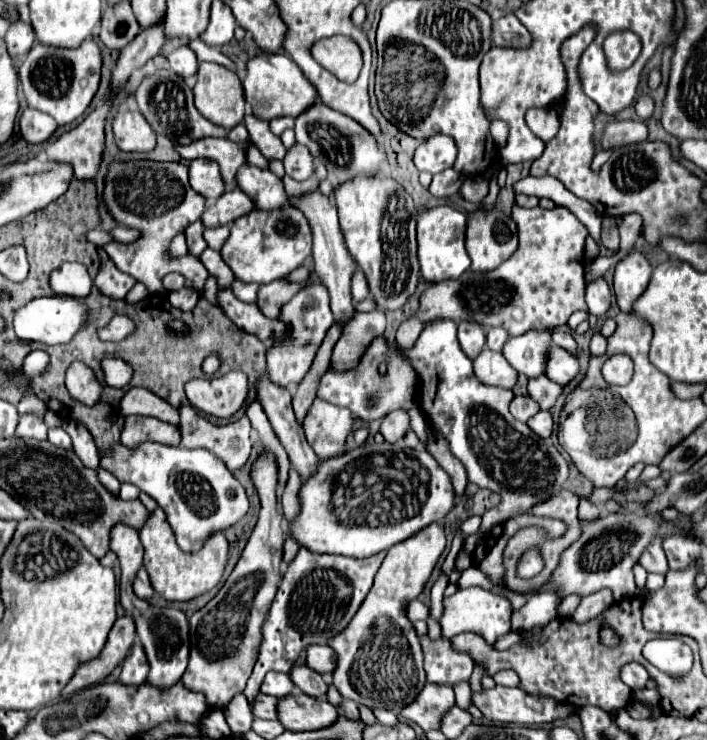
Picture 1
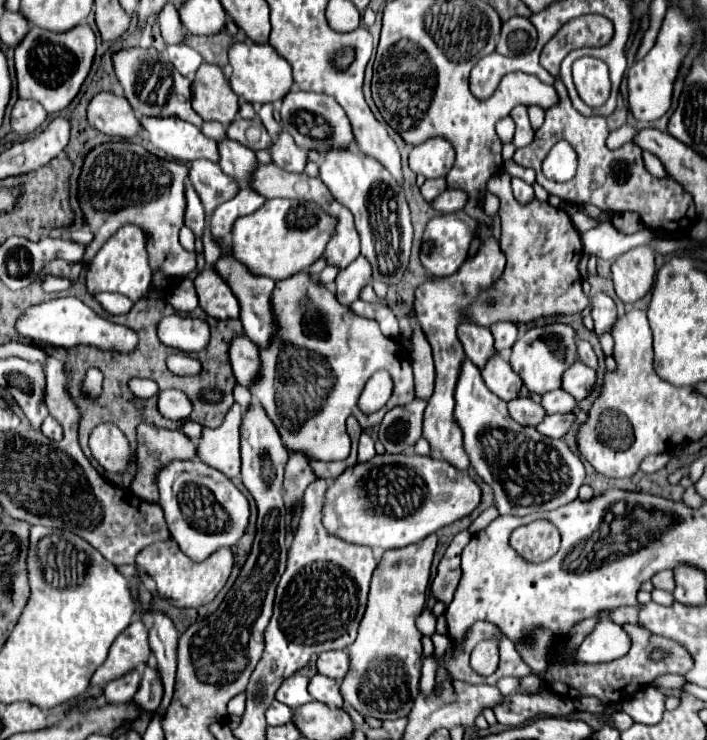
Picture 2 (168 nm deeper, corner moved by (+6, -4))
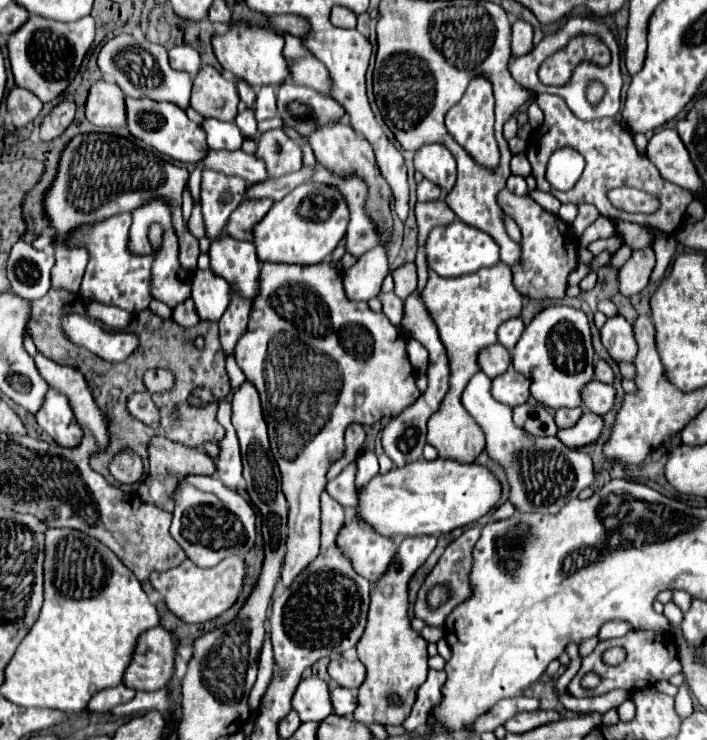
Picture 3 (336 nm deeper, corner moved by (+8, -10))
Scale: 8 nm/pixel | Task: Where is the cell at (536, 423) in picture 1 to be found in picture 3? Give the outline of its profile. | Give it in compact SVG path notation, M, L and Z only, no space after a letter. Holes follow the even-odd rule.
M583 413L581 419L573 427L559 429L557 439L567 447L581 447L581 445L587 445L599 437L601 425L603 425L603 419L599 415Z

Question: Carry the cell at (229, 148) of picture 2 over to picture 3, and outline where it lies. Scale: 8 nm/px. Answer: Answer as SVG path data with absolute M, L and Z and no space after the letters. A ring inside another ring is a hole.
M205 119L203 129L207 133L207 145L213 151L237 151L243 145L243 135L239 135L239 127L235 127L235 123Z

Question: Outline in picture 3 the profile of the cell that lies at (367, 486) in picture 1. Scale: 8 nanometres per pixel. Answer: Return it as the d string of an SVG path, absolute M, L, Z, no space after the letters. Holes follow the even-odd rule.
M419 459L405 467L393 467L391 471L383 475L379 473L367 485L357 489L357 499L359 499L357 515L359 515L359 521L369 525L375 533L383 537L391 537L391 539L441 535L441 533L449 533L457 527L465 527L481 519L499 501L499 495L501 495L501 485L485 467L471 465L471 463L463 465L451 459L433 459L433 461Z

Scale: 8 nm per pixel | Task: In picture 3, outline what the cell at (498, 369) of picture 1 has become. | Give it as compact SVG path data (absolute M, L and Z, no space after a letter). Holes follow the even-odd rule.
M513 367L495 377L493 383L491 383L491 395L499 401L499 403L505 403L509 407L515 407L515 405L523 405L527 399L529 399L529 379L525 375L519 375Z

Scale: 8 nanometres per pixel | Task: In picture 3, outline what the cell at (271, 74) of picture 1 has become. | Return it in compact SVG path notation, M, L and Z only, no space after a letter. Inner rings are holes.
M245 23L231 25L227 29L227 33L223 33L223 35L215 33L213 51L215 51L219 63L223 65L225 71L233 73L233 77L237 81L245 81L247 85L251 85L255 89L263 87L263 85L279 87L291 75L289 63L287 63L287 59L283 55L283 35L279 35L279 33L271 31L271 29L265 29L265 27L253 29L253 27L245 25Z

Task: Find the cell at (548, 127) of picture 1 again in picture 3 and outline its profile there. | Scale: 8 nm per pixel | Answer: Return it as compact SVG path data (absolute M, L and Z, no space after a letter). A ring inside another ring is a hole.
M533 101L533 103L529 105L527 113L529 113L529 125L531 125L533 129L537 129L537 127L543 123L543 111L541 111L539 105Z

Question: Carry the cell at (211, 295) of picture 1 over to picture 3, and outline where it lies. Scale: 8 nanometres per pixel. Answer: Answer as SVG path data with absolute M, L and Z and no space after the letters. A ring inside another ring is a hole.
M203 169L201 177L201 211L209 241L217 241L231 211L243 201L247 183L211 169Z

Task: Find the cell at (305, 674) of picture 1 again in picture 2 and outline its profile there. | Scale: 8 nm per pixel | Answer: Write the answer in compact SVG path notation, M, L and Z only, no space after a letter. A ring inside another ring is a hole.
M315 675L311 677L311 683L309 683L309 693L325 703L325 705L331 705L331 707L343 707L343 697L341 697L341 691L339 691L339 683L331 677L325 677L325 675Z

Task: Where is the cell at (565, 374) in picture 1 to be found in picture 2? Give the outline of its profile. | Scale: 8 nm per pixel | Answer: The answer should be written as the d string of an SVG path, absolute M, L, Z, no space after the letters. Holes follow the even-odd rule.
M577 361L577 365L573 365L571 369L565 371L563 389L567 393L571 393L577 401L583 401L591 393L595 381L597 381L597 371L587 367L585 363Z

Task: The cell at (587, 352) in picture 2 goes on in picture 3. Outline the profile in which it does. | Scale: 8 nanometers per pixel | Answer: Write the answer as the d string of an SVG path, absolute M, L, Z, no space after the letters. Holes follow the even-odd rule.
M603 359L595 361L595 379L601 383L613 383L613 371Z

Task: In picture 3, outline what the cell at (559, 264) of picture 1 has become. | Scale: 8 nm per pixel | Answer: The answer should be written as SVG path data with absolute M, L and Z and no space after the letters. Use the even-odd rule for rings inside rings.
M503 189L497 195L497 203L521 229L521 265L511 267L515 289L529 299L563 299L567 291L567 279L577 267L579 249L579 241L575 239L571 225L539 207L529 195L519 197Z

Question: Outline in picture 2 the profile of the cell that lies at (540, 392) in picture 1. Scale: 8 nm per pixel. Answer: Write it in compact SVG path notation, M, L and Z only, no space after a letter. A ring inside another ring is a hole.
M555 389L555 391L549 391L541 397L541 405L549 415L553 415L553 413L571 413L577 407L577 399L573 399L563 389Z

